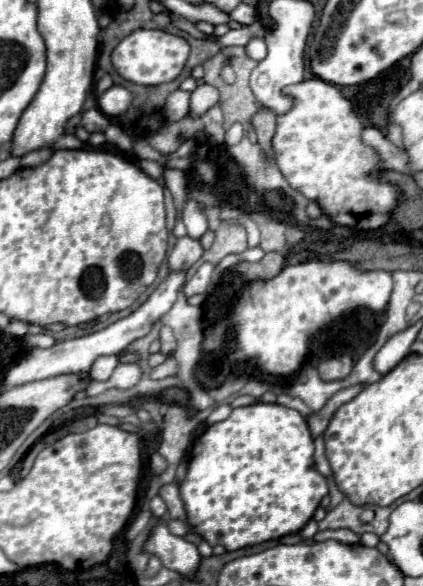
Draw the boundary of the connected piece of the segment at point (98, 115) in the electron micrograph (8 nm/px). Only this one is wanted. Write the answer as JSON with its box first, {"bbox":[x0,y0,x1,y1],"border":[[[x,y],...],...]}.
{"bbox":[80,108,110,132],"border":[[[92,108],[82,114],[80,126],[84,126],[88,132],[104,132],[110,126],[110,120],[98,108]]]}

